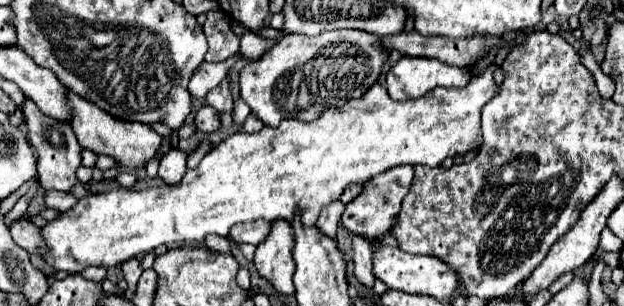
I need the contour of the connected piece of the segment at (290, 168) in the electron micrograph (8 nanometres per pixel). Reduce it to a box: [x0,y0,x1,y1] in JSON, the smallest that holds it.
[41,68,497,274]

